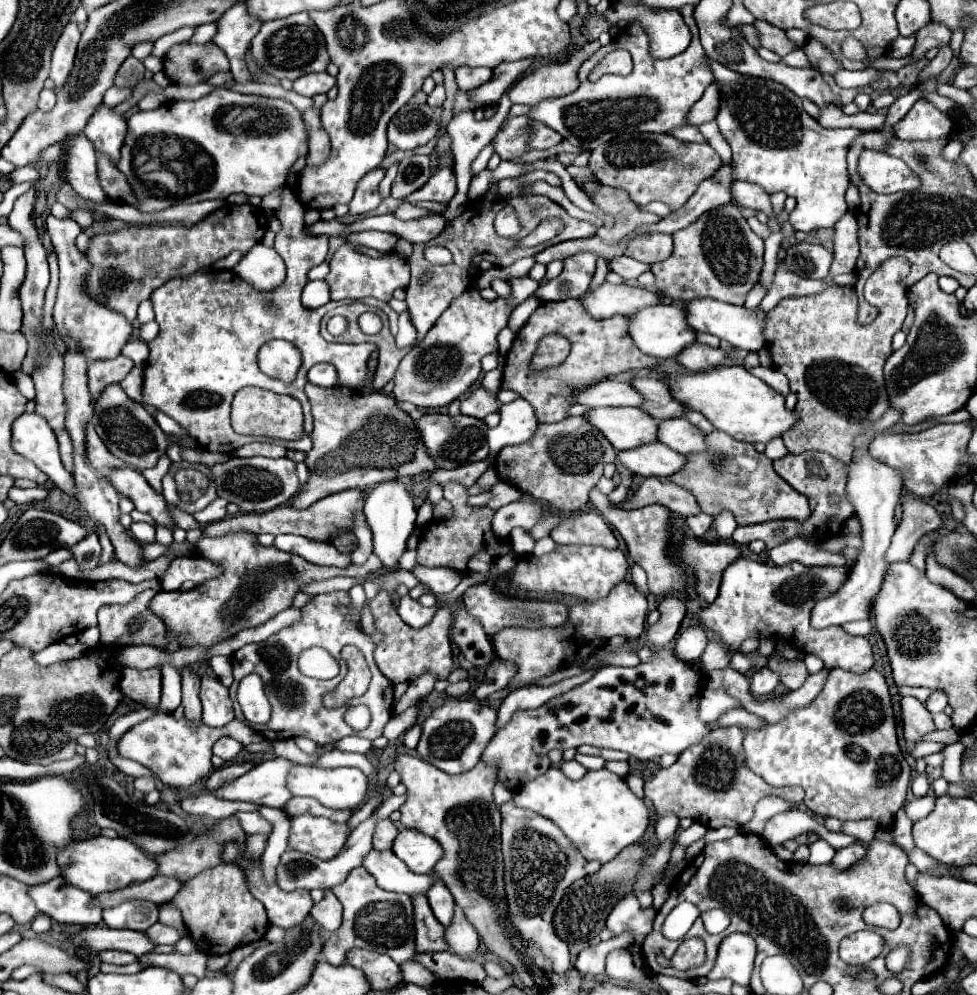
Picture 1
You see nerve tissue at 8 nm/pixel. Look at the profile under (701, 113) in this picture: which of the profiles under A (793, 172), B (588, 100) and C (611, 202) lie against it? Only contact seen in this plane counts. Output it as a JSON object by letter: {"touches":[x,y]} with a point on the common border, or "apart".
{"A":{"touches":[718,99]},"B":{"touches":[696,102]},"C":"apart"}

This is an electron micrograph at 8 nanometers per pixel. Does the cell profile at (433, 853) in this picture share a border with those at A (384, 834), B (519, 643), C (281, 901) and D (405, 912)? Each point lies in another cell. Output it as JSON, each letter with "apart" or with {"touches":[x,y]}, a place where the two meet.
{"A":{"touches":[394,838]},"B":"apart","C":"apart","D":"apart"}

